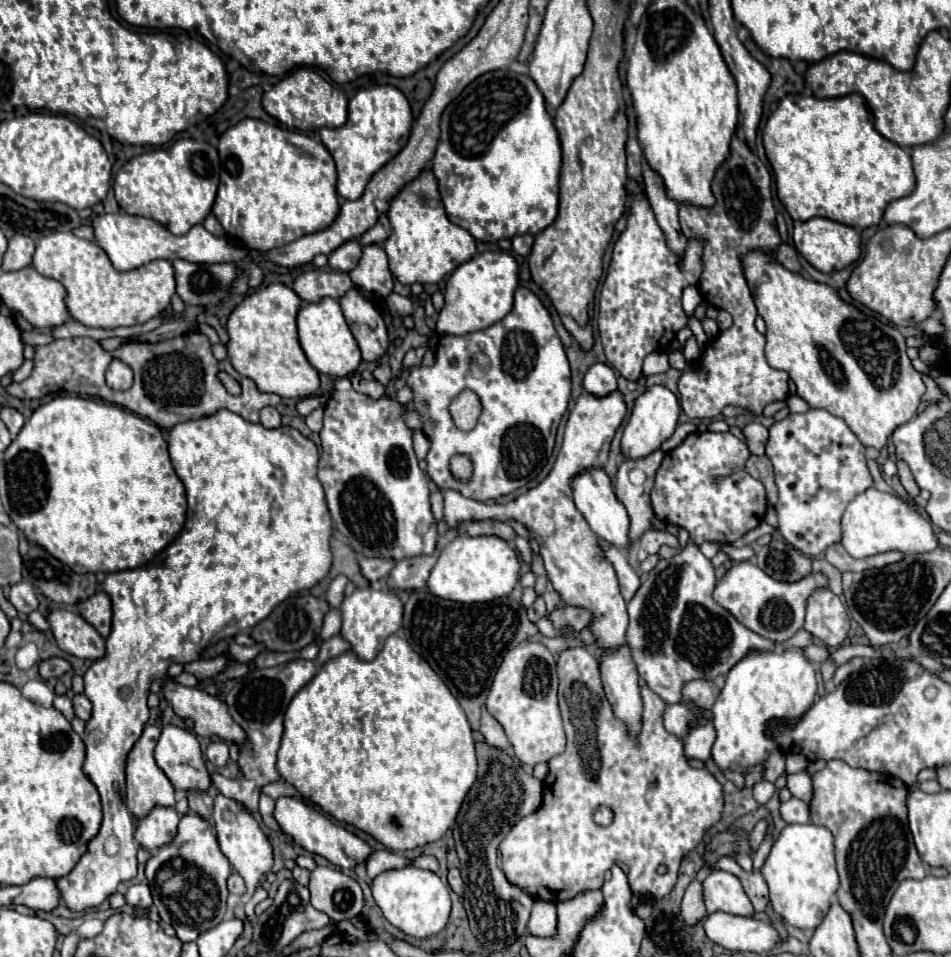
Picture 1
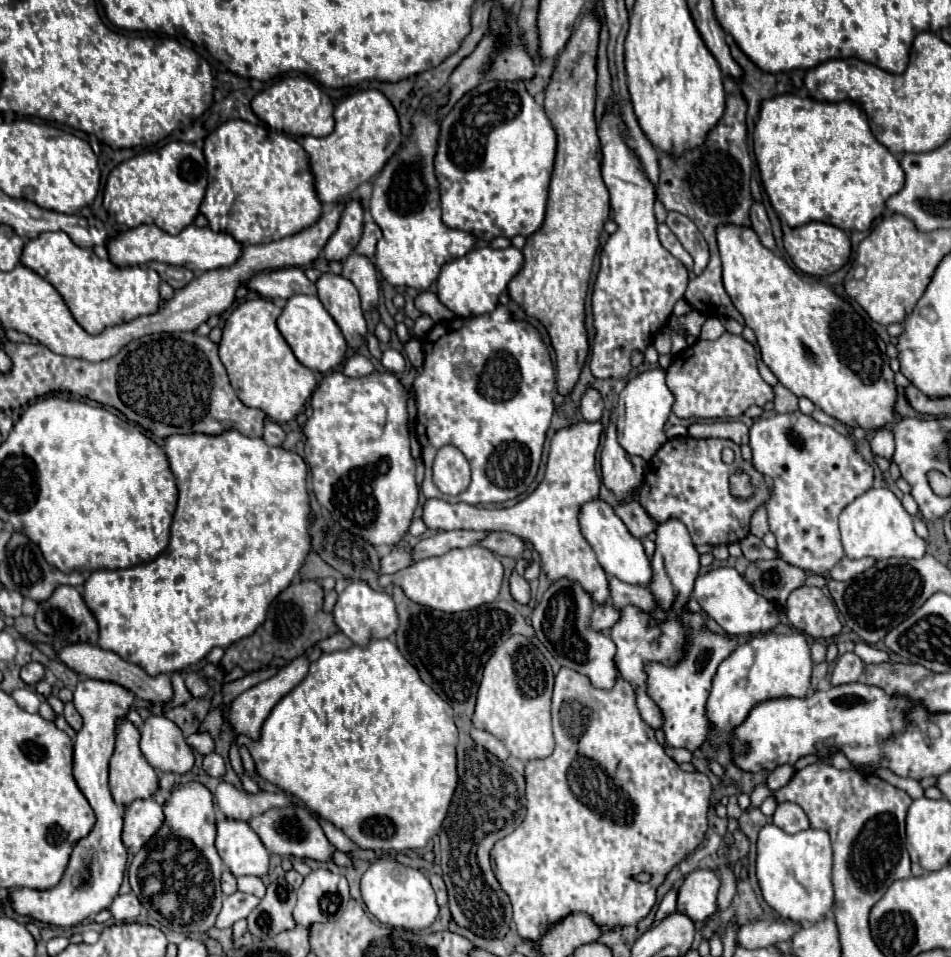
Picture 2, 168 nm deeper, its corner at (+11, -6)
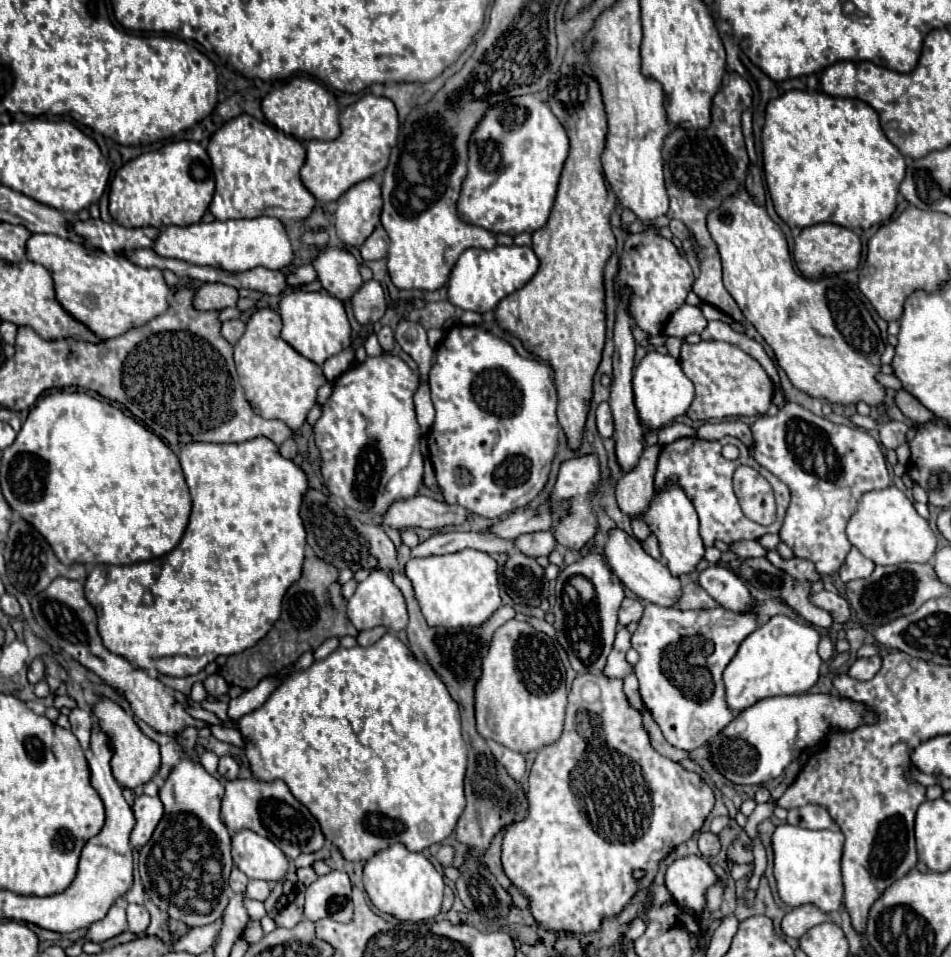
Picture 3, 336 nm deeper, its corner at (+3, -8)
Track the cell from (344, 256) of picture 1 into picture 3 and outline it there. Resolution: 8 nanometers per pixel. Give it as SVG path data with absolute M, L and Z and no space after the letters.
M370 178L354 184L338 198L336 234L344 246L360 246L380 222L382 190L380 184Z

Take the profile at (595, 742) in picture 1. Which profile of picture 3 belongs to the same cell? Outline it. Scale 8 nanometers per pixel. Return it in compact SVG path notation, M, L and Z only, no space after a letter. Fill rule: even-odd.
M580 674L574 684L572 690L568 694L568 706L566 706L566 722L564 722L564 730L562 736L554 742L544 746L530 770L530 778L528 778L528 814L524 820L516 822L514 826L508 828L506 836L504 836L504 844L502 844L502 864L504 870L508 874L508 878L512 880L512 884L516 888L520 888L524 892L524 896L530 900L530 910L532 916L546 928L546 930L568 930L568 932L594 932L600 928L600 920L604 916L612 916L616 912L620 912L630 898L640 890L640 888L650 888L658 864L660 860L678 844L686 842L696 830L702 828L706 816L710 814L712 806L714 806L714 794L712 788L708 784L704 784L700 780L698 774L684 770L680 764L664 758L662 754L658 754L652 746L650 746L650 738L648 732L642 726L642 716L638 710L634 710L622 690L622 680L610 680L606 676L594 676L594 674ZM624 756L638 768L626 768L624 764ZM634 870L644 870L646 878L636 880L632 874Z

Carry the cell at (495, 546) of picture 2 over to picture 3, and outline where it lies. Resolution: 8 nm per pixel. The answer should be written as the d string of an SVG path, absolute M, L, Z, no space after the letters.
M532 532L532 534L518 536L516 546L526 556L538 558L538 556L548 556L558 546L558 542L554 540L552 532Z

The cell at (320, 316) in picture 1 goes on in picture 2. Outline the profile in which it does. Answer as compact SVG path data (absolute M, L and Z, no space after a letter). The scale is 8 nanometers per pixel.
M304 294L292 296L286 302L286 306L278 318L278 330L282 332L284 340L292 348L298 362L304 364L306 368L310 368L312 372L326 374L330 370L336 370L342 366L342 362L346 358L346 350L348 350L346 340L344 340L340 328L336 326L334 318L324 310L318 296L304 296Z

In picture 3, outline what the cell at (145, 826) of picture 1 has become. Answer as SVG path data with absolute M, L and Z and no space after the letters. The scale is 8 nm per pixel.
M138 794L134 800L134 806L132 806L132 812L136 818L136 824L134 824L134 830L130 834L130 844L134 848L140 848L150 840L156 824L160 822L160 818L164 814L164 808L162 808L162 802L158 798Z

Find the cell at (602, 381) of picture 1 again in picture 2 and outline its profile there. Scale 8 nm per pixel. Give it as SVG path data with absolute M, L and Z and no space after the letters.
M588 386L586 392L584 392L584 396L582 396L582 400L580 400L580 412L582 412L584 420L588 420L588 422L600 420L602 410L604 410L602 394L600 394L596 388Z

